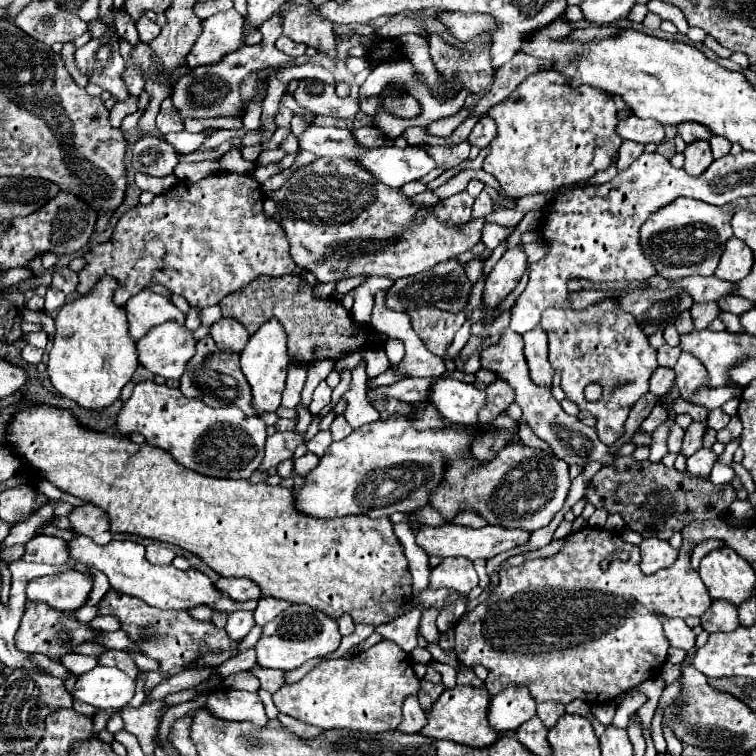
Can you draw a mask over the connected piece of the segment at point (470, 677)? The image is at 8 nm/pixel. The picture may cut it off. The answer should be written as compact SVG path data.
M460 665L458 667L458 675L456 675L456 683L458 685L470 685L470 687L484 687L484 683L474 675L474 671L466 665Z

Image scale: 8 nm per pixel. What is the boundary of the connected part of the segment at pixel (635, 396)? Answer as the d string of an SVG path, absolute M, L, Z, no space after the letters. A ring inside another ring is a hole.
M604 301L604 305L596 309L572 313L546 309L540 327L548 335L548 357L562 379L566 399L574 401L582 411L590 411L596 419L598 439L608 447L614 445L624 435L624 423L632 405L648 393L650 377L658 367L656 349L648 343L648 337L640 333L640 325L636 325L628 313L616 313L616 301ZM590 383L602 387L598 401L584 397L584 387Z

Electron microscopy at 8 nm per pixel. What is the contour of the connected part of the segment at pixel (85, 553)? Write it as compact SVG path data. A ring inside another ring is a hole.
M76 537L70 541L70 559L76 559L86 565L92 563L98 571L102 571L108 577L110 587L114 591L138 597L158 609L184 609L184 611L188 611L196 605L206 605L212 611L222 611L222 613L230 615L240 609L254 611L258 605L258 601L244 601L244 603L232 601L226 593L218 591L214 587L214 583L198 569L180 571L174 565L162 565L162 567L152 565L146 559L144 545L134 543L134 541L110 541L108 545L96 545L90 537Z

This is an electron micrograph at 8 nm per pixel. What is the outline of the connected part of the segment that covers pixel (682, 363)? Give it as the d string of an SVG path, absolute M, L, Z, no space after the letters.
M682 351L674 371L676 371L676 387L680 389L680 397L688 403L706 407L708 411L722 407L736 393L730 387L718 387L718 391L708 391L706 367L686 351Z

